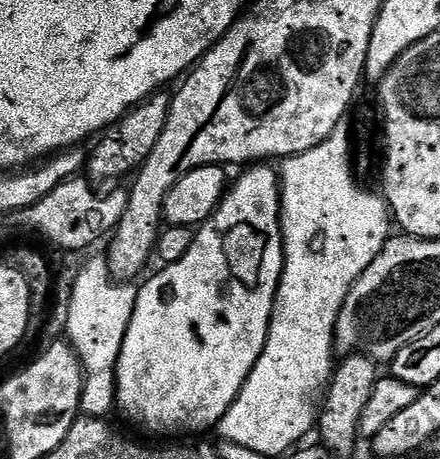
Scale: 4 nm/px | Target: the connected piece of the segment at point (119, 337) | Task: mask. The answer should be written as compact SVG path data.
M105 257L88 259L74 282L70 307L66 310L65 337L82 364L84 381L80 410L85 417L105 419L106 413L115 409L118 396L116 368L137 299L137 289L129 281L115 277Z

